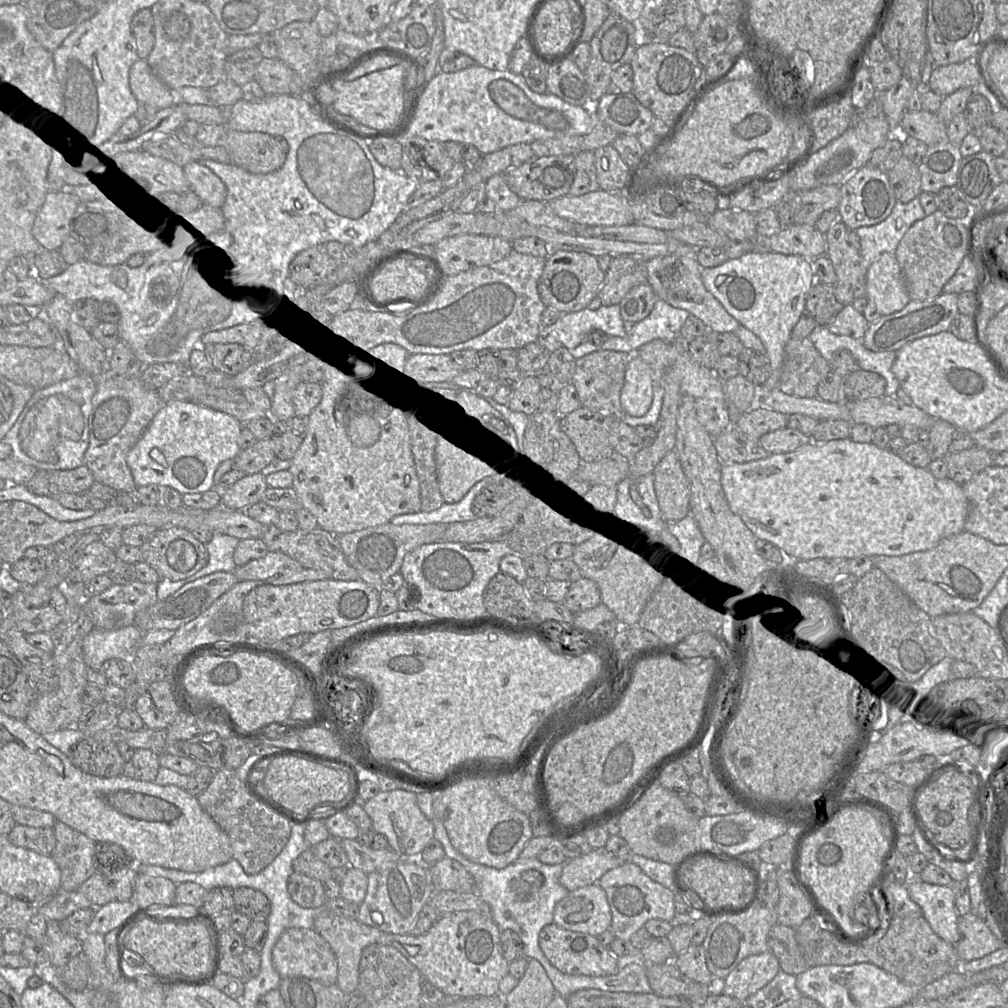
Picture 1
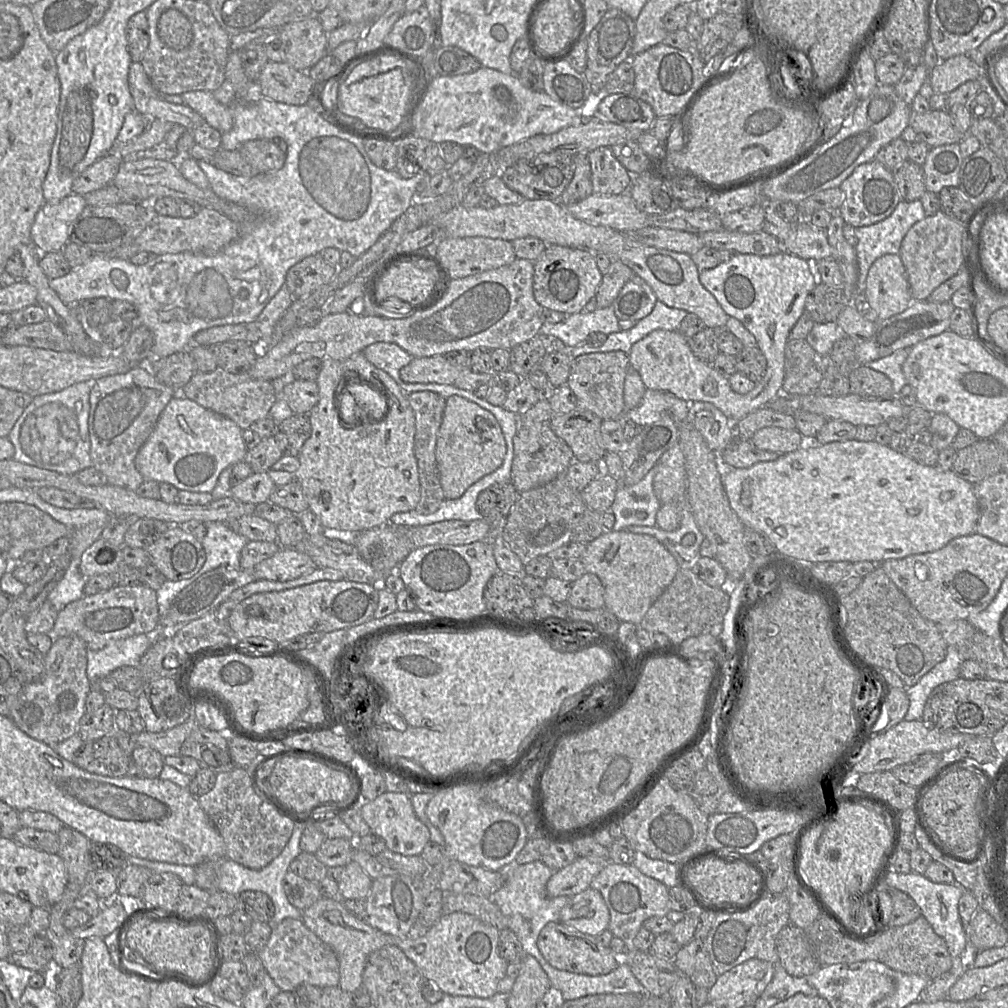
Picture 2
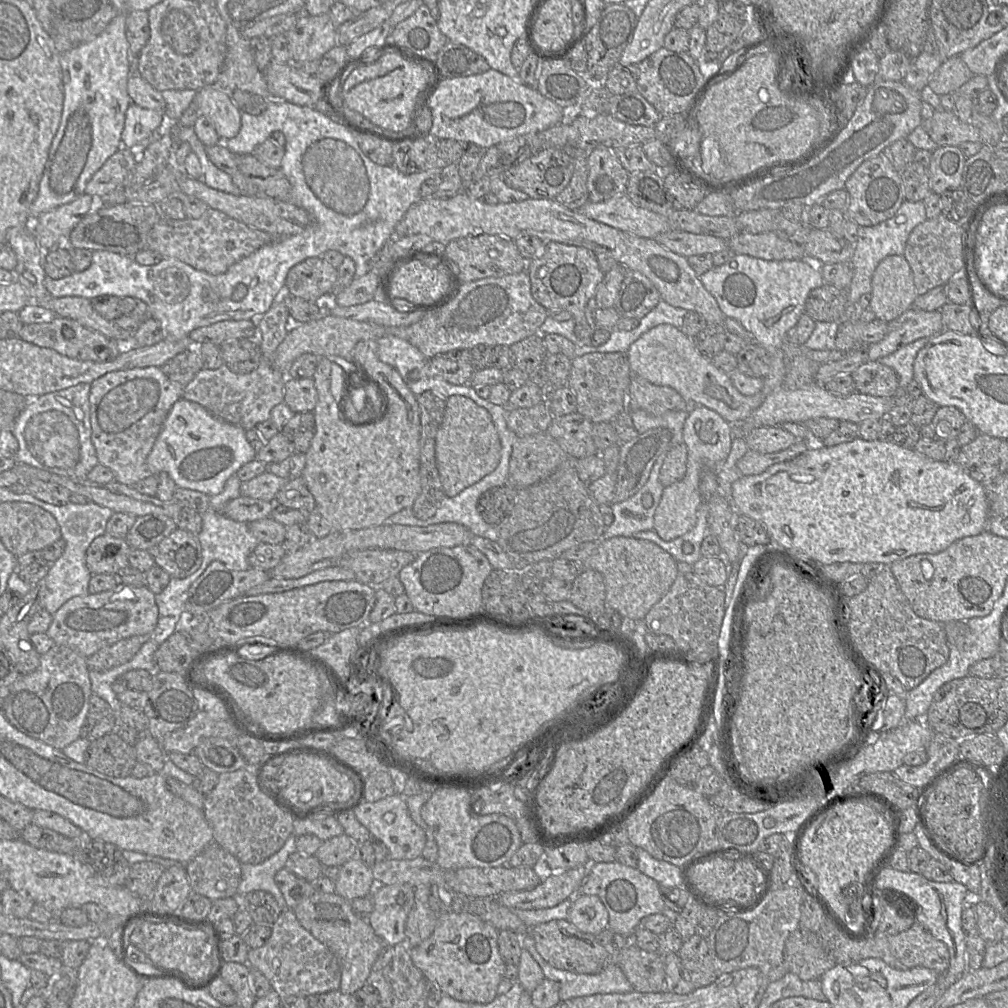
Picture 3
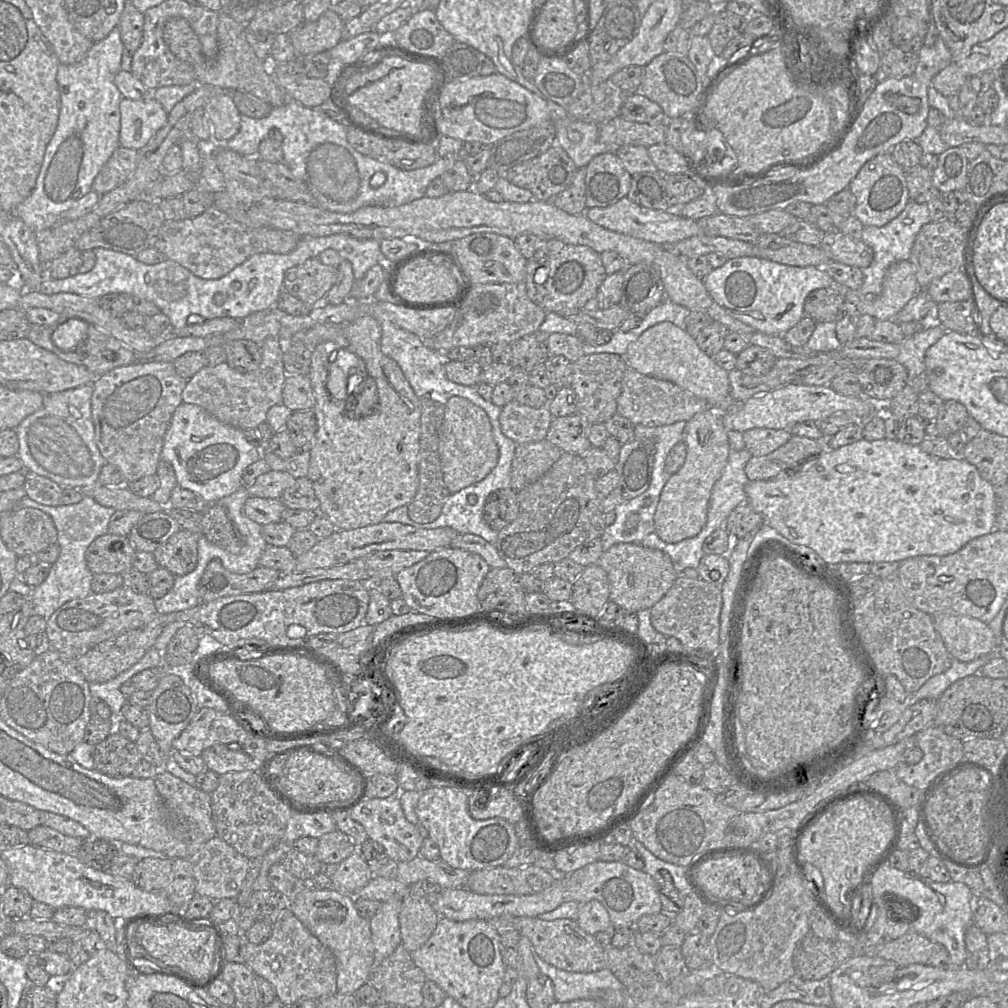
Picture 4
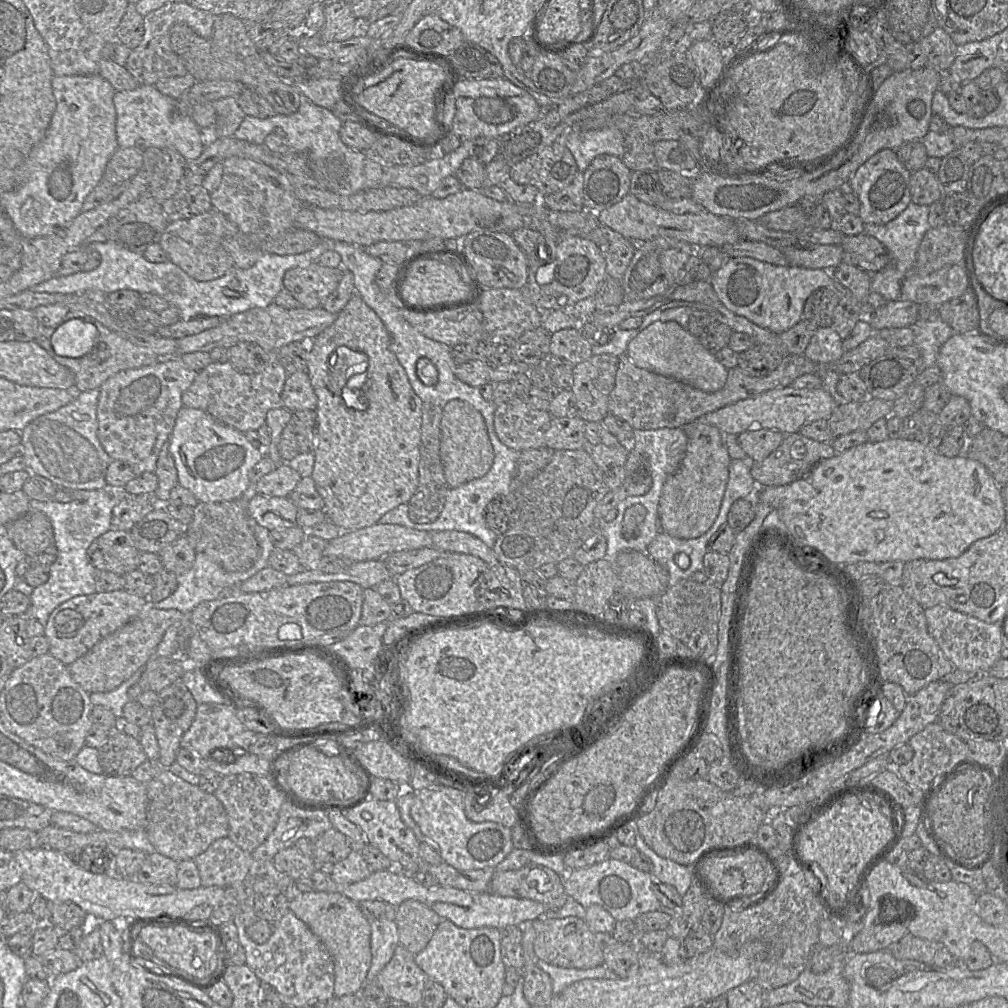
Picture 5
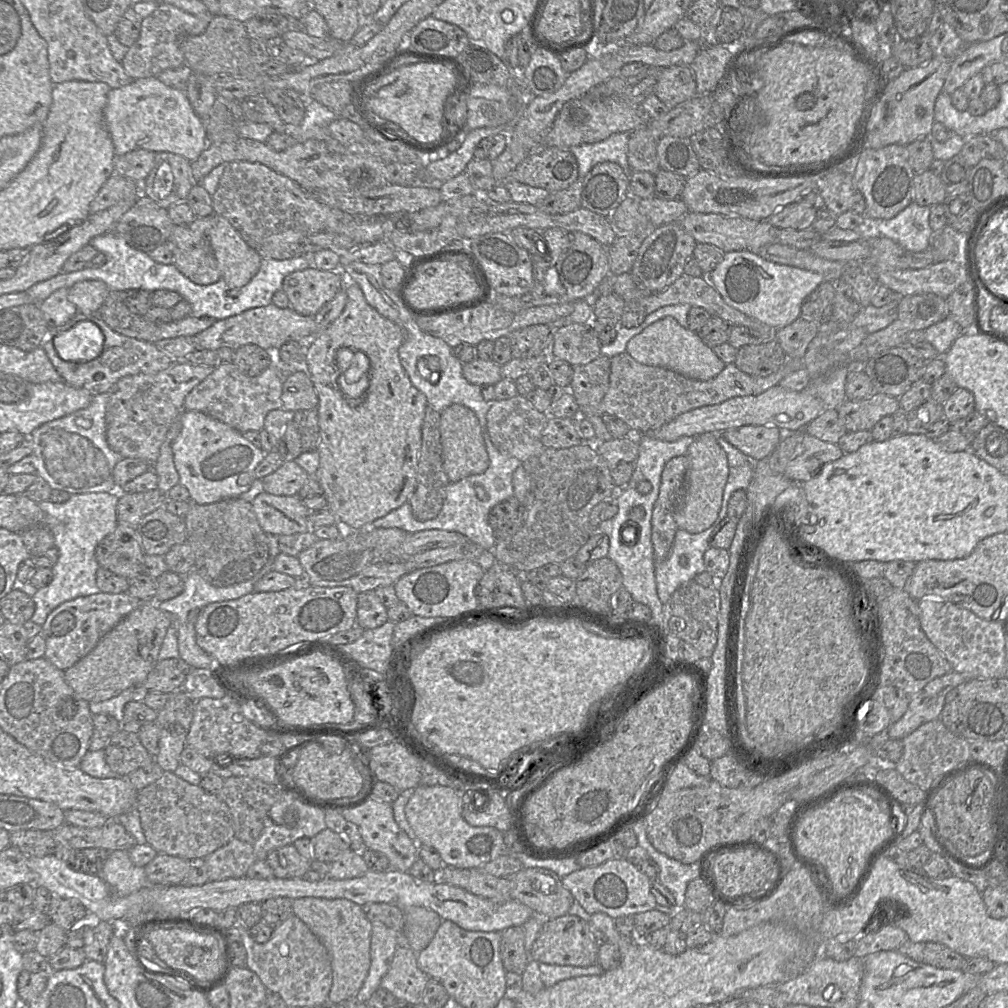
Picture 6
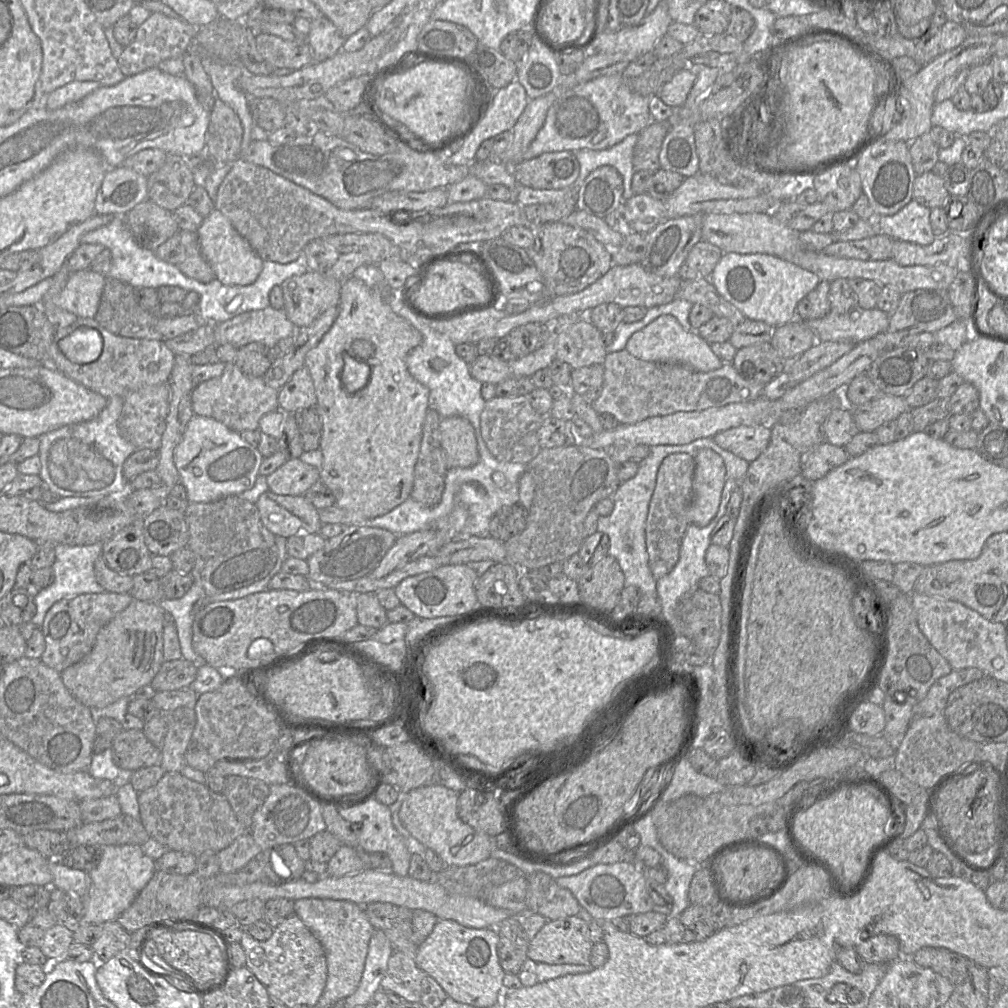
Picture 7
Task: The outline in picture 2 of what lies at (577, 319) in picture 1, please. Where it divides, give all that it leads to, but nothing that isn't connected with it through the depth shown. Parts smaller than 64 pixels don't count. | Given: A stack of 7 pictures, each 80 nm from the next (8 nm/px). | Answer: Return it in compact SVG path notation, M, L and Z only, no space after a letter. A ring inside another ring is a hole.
M612 307L600 308L567 315L560 323L544 322L540 334L552 335L560 339L566 349L572 350L587 339L593 339L595 333L609 335L619 332L618 322Z

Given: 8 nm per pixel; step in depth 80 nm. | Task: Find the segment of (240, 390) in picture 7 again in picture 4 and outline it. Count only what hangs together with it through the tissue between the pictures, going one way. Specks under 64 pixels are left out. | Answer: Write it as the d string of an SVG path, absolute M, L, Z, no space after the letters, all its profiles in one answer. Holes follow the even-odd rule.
M267 337L261 344L261 363L249 373L239 373L227 363L206 365L187 380L182 401L202 407L219 421L241 430L256 429L266 422L268 410L282 403L282 391L286 380L282 362L285 343L279 338Z

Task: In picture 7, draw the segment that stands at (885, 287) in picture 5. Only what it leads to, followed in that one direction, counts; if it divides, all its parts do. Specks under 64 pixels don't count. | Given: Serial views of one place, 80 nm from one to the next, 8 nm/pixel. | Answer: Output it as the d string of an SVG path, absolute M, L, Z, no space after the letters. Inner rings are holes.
M912 198L893 215L875 215L872 225L877 233L893 240L929 245L936 237L930 226L930 210Z

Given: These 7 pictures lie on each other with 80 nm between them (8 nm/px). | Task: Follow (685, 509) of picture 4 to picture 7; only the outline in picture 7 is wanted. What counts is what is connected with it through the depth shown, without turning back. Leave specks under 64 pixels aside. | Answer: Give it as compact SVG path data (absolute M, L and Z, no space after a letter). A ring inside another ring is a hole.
M705 448L697 452L693 476L693 497L689 510L690 523L704 527L716 515L726 482L726 468L722 457Z

